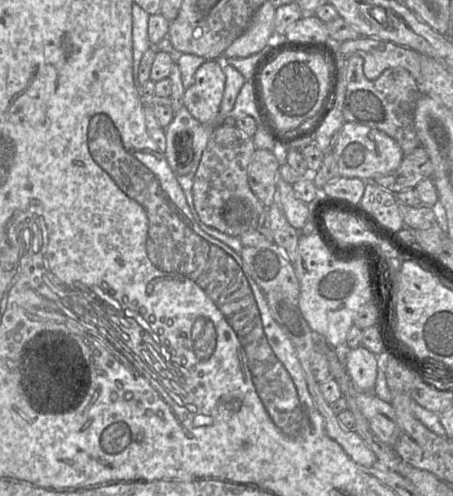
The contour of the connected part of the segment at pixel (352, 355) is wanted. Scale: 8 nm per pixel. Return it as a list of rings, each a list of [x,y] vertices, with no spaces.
[[[362,346],[342,352],[344,366],[355,386],[363,392],[371,392],[378,375],[377,355]]]

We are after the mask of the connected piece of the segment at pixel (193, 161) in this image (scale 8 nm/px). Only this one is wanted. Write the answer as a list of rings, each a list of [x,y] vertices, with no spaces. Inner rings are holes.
[[[183,106],[175,112],[171,123],[164,128],[165,157],[186,195],[191,210],[193,175],[215,127],[200,123]]]

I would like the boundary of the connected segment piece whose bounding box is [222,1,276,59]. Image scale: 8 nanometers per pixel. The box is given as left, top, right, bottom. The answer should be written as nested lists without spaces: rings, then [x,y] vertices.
[[[269,1],[262,4],[252,17],[252,20],[246,31],[224,51],[222,56],[229,59],[245,58],[262,51],[262,54],[264,54],[272,46],[268,46],[268,42],[274,33],[275,12],[276,7],[273,6]]]

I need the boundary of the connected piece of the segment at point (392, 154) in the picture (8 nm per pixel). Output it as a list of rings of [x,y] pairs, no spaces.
[[[345,122],[331,151],[341,177],[373,180],[395,171],[404,157],[400,145],[390,136],[375,128]]]

